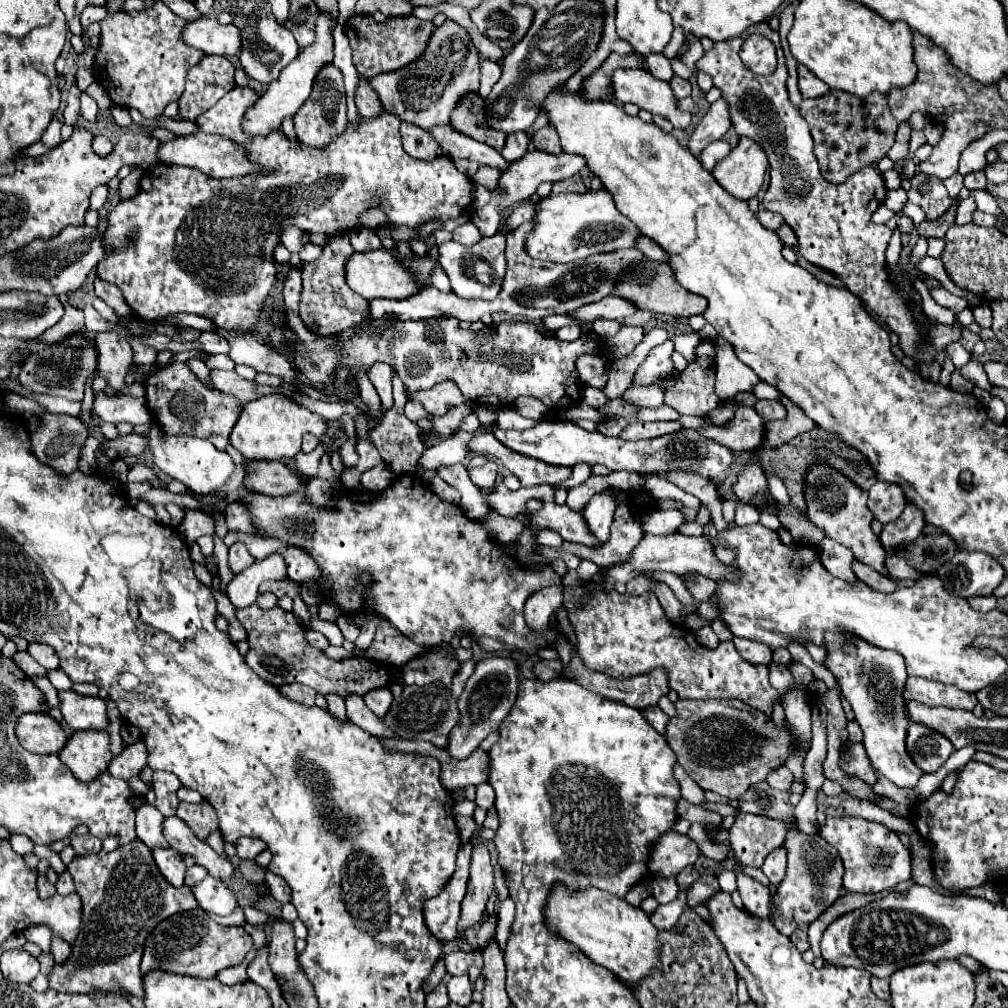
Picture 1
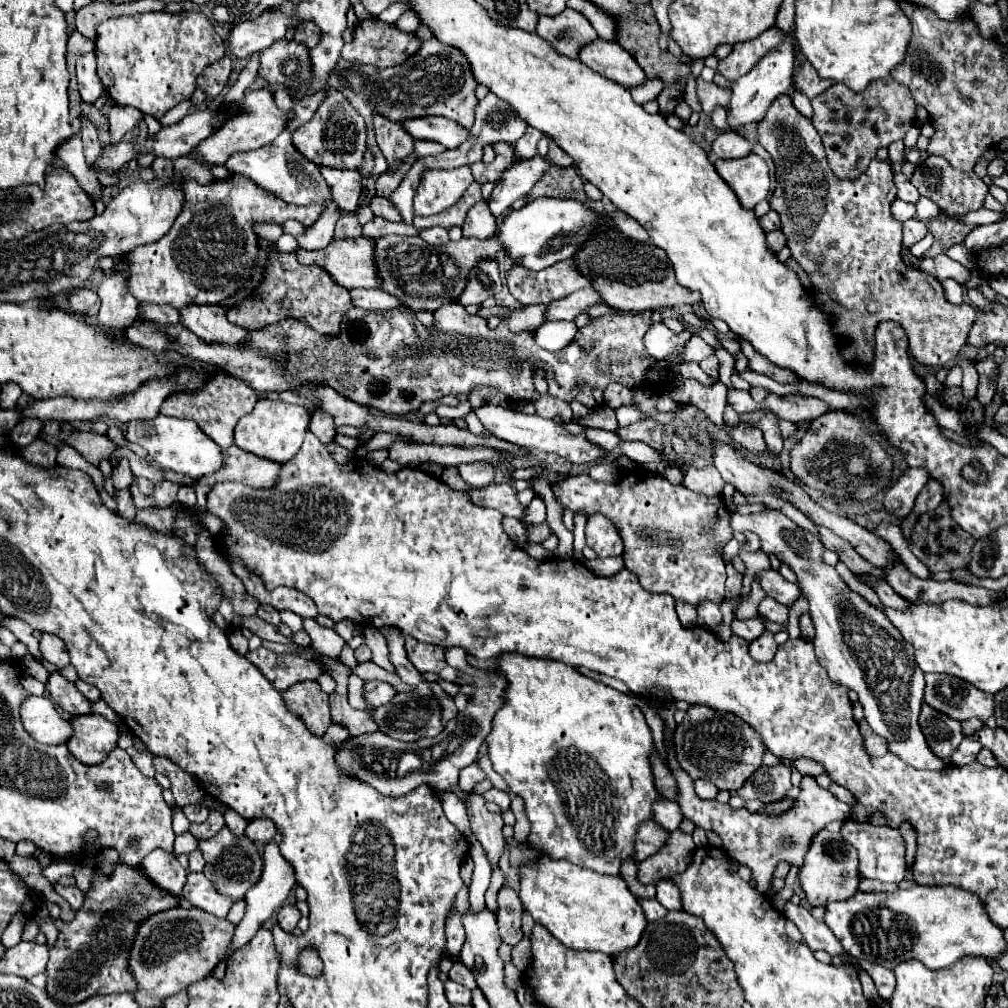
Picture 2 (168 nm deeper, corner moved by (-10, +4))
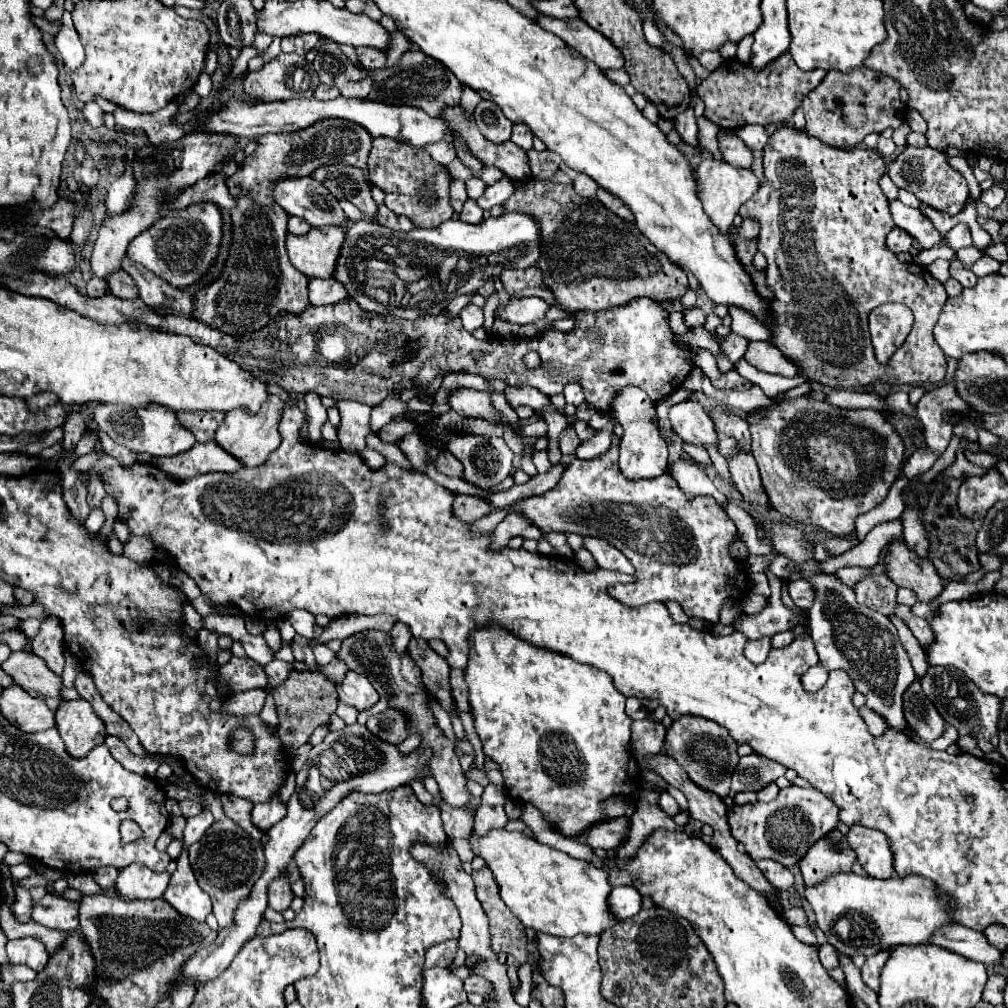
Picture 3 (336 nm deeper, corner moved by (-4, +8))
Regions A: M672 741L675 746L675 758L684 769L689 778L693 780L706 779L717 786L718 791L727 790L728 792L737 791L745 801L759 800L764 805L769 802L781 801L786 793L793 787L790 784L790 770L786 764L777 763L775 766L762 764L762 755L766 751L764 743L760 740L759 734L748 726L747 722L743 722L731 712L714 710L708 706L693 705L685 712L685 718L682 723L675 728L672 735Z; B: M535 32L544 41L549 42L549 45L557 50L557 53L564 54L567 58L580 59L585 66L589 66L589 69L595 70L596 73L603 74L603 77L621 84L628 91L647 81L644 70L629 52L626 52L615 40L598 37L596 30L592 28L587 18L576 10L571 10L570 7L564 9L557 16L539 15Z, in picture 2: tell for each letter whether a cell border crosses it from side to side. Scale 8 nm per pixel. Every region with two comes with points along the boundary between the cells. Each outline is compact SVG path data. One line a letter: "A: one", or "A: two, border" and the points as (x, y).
A: two, border (761, 763), (755, 772), (736, 790)
B: two, border (597, 36), (578, 51), (578, 58)

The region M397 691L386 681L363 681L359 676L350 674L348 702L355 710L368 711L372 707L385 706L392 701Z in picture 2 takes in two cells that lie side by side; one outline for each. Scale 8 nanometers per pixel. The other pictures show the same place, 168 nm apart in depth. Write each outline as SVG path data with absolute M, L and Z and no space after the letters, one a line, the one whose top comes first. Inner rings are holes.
M353 673L350 674L349 684L348 684L348 702L352 708L355 710L368 711L373 706L368 704L363 698L363 685L364 681L357 675Z
M368 680L364 681L363 698L373 707L385 706L392 701L397 691L386 681Z

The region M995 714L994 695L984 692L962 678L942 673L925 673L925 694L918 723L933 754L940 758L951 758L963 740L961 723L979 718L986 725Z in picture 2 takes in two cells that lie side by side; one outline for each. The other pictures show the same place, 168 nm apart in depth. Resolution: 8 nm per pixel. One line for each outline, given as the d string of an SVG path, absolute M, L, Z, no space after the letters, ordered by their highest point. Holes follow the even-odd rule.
M925 673L923 703L961 723L979 718L986 725L995 714L994 695L950 674Z
M923 703L918 723L933 754L940 758L951 758L963 740L961 722L952 720L944 713Z

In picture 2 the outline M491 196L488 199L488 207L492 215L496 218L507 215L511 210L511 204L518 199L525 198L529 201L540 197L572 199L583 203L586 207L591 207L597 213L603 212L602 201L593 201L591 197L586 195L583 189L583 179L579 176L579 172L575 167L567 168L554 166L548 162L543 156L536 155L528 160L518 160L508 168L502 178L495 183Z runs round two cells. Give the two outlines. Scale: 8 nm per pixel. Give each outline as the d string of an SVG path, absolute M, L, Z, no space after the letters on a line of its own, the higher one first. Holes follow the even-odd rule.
M540 155L514 162L495 183L488 199L488 207L492 215L496 218L507 215L511 210L511 204L527 197L532 187L552 165Z
M554 166L546 170L539 182L527 194L529 201L540 197L572 199L591 207L597 213L603 212L602 201L593 201L583 189L583 179L575 167Z

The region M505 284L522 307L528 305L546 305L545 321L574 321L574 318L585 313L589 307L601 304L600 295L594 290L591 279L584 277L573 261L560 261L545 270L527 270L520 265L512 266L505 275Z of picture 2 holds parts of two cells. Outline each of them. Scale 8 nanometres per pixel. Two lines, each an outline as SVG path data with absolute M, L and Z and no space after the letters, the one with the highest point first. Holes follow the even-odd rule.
M571 260L560 261L540 271L514 265L506 273L505 280L510 294L522 307L548 305L586 286L593 286L591 279L584 277Z
M586 286L566 298L549 302L544 311L544 319L545 321L574 321L575 317L596 304L601 304L600 295L593 286Z

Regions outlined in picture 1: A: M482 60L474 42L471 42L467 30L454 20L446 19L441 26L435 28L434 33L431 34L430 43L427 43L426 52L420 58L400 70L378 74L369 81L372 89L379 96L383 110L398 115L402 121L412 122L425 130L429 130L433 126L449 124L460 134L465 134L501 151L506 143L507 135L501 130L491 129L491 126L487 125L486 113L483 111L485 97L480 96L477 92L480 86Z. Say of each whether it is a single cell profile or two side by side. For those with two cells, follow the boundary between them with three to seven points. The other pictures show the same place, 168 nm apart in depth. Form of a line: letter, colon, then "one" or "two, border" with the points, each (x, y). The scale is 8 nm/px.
A: two, border (476, 91), (466, 91), (457, 101), (449, 115), (449, 123)

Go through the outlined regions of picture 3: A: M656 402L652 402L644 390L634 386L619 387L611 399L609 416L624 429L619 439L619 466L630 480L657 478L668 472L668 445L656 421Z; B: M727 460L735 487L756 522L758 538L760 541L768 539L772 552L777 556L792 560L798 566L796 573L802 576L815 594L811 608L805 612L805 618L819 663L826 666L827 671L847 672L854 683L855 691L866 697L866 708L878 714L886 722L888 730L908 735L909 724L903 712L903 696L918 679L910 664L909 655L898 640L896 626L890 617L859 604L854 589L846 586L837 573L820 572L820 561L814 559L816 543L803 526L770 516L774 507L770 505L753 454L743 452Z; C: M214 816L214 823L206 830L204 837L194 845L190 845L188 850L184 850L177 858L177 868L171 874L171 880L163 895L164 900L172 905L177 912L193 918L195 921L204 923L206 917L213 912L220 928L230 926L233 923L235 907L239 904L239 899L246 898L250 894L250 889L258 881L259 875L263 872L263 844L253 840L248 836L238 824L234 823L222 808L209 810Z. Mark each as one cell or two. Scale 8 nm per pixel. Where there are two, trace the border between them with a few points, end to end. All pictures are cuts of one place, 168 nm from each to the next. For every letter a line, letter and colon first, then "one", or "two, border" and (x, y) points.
A: one
B: one
C: two, border (188, 850), (189, 866), (198, 885), (211, 899), (213, 911)

